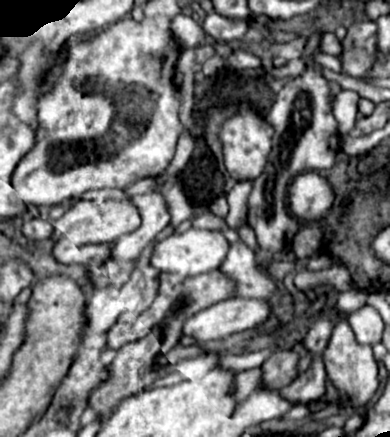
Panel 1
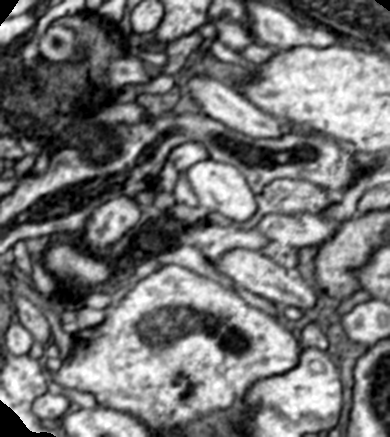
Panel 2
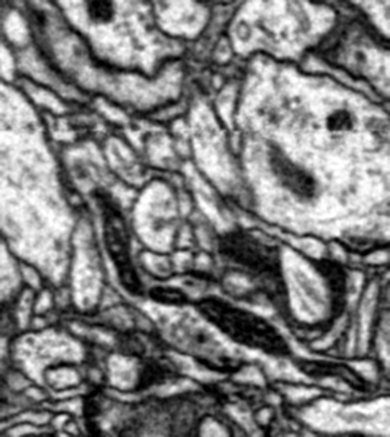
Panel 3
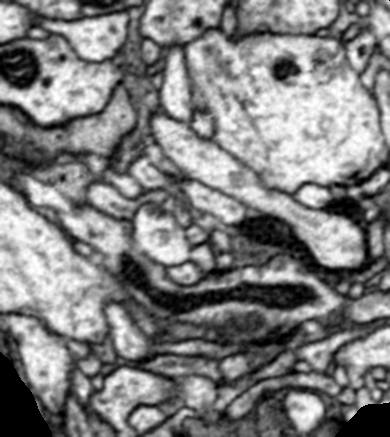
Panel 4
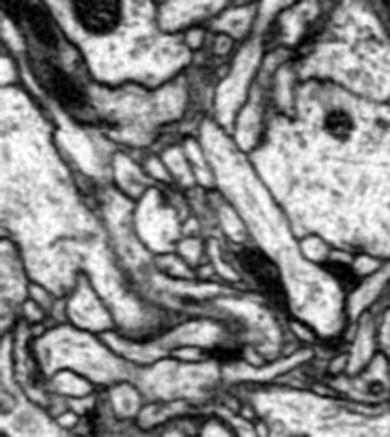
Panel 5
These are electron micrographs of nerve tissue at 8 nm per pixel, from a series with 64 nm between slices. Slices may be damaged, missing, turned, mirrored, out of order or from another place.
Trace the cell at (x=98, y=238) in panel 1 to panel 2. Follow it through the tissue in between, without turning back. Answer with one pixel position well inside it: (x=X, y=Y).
(x=253, y=272)

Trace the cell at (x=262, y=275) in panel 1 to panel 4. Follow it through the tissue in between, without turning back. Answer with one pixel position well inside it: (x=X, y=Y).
(x=188, y=274)

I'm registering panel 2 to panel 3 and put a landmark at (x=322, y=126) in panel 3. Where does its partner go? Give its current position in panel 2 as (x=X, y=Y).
(x=196, y=376)

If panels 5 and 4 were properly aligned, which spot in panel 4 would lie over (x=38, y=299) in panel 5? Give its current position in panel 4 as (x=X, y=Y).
(x=86, y=357)

